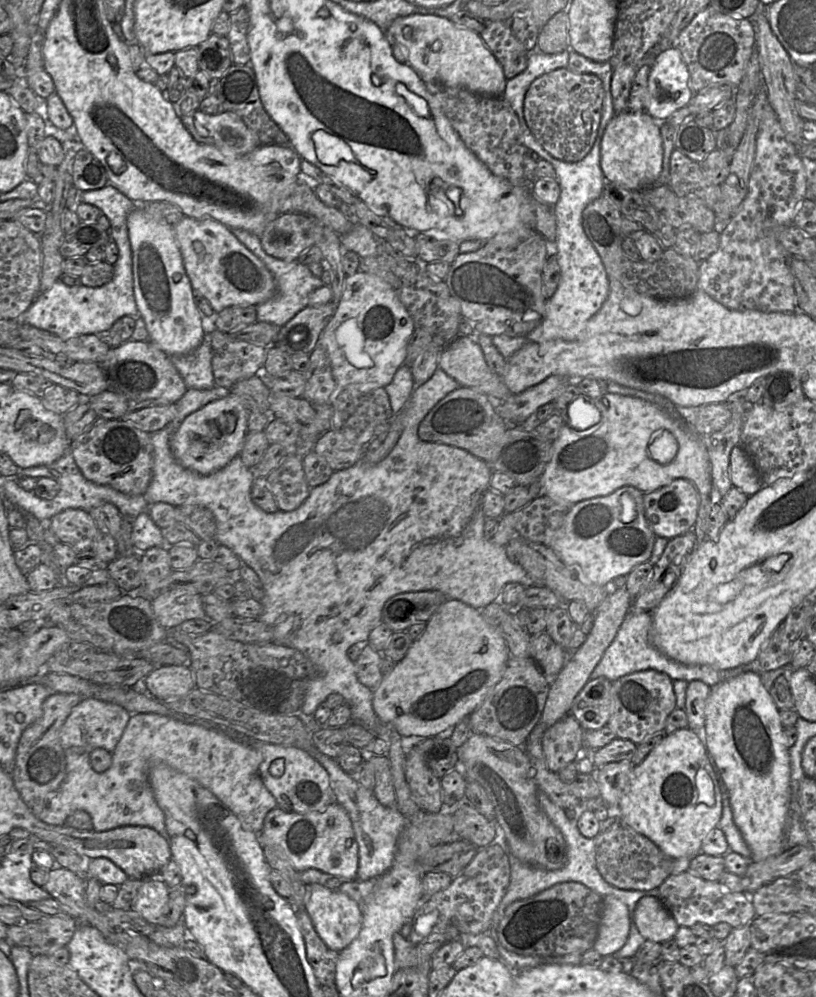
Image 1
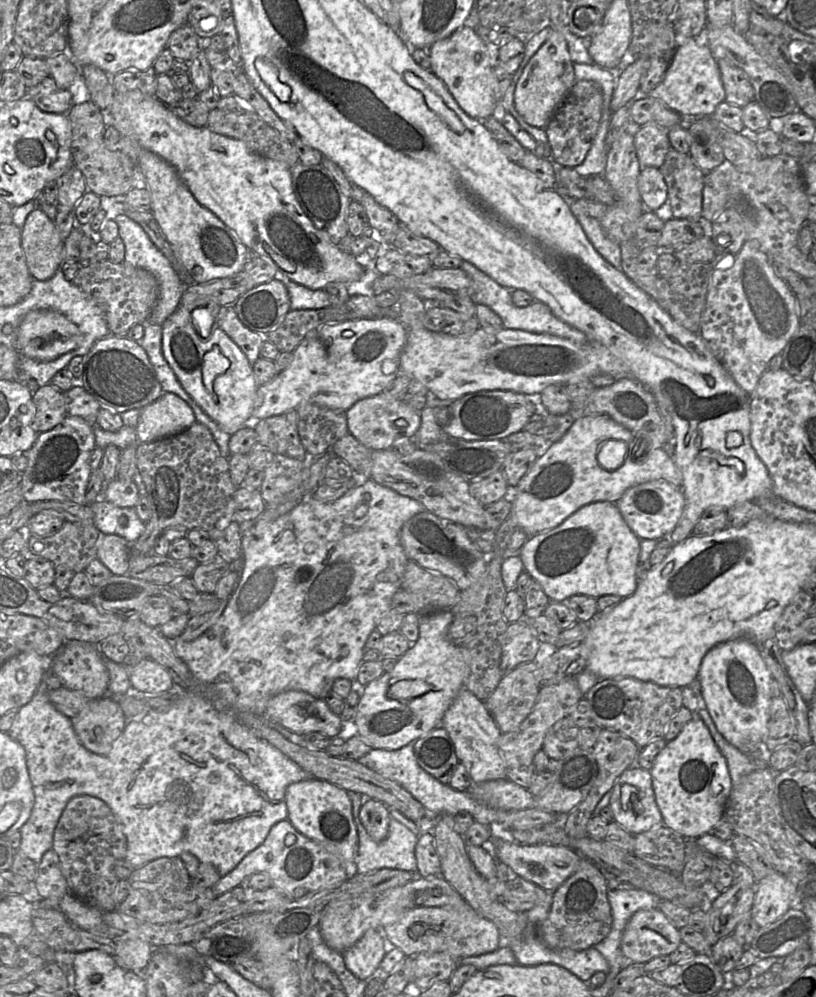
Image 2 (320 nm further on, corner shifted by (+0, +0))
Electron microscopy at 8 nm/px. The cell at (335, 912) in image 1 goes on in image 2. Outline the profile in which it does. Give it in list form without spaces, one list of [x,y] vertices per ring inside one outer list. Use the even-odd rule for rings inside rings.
[[[369,929],[365,934],[348,950],[342,953],[346,967],[360,980],[368,980],[380,967],[386,955],[385,939],[376,929]]]

